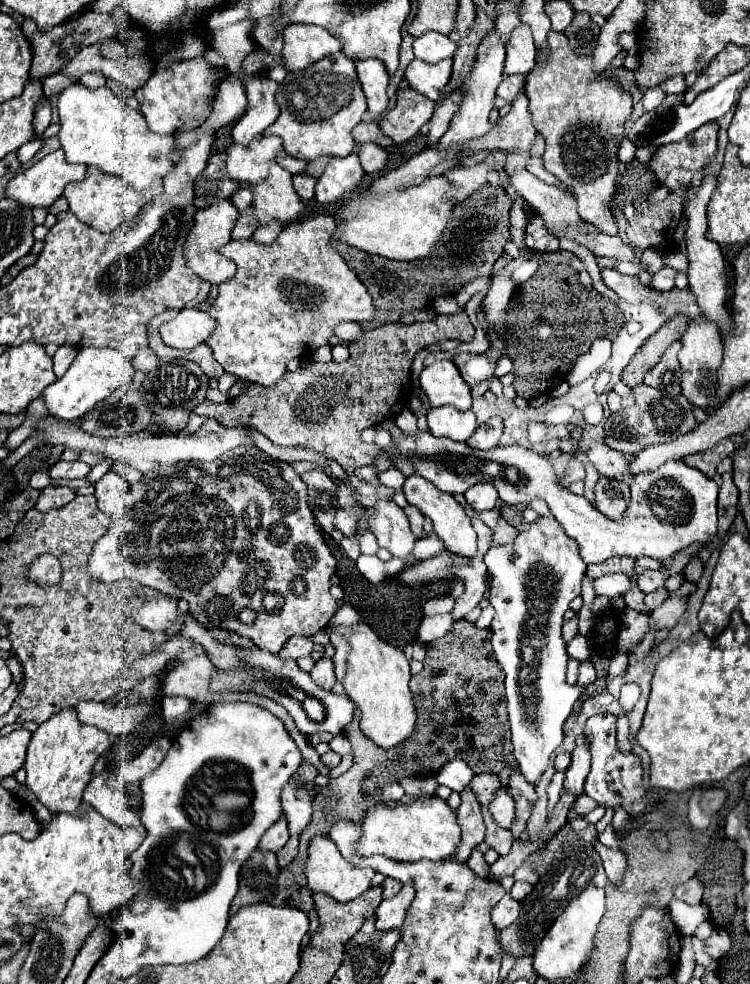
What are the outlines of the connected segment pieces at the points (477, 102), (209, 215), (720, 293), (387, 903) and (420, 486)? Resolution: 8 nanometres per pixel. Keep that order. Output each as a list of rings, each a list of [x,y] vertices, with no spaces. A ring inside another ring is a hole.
[[[491,30],[489,32],[489,54],[485,56],[485,60],[475,62],[471,68],[471,74],[467,76],[467,80],[463,82],[463,104],[459,108],[459,112],[453,116],[449,130],[441,136],[441,140],[437,142],[437,150],[445,150],[449,146],[455,144],[465,144],[473,138],[481,138],[483,134],[489,132],[491,124],[489,124],[489,112],[493,110],[493,100],[495,100],[495,90],[503,80],[503,62],[505,62],[505,44],[501,42],[501,36]]]
[[[219,200],[205,210],[197,210],[195,226],[191,228],[191,232],[185,240],[185,246],[183,246],[183,258],[185,258],[187,266],[199,278],[203,278],[211,284],[221,284],[235,274],[235,264],[231,260],[227,260],[225,256],[221,256],[219,248],[231,240],[231,230],[237,224],[237,218],[239,218],[239,210],[233,206],[231,200]]]
[[[705,176],[695,198],[689,202],[687,210],[685,210],[685,218],[687,218],[687,232],[685,232],[685,240],[687,240],[687,258],[689,258],[689,288],[701,308],[701,314],[705,318],[709,318],[711,322],[715,322],[721,330],[721,334],[725,336],[731,328],[733,328],[733,318],[725,308],[725,300],[727,300],[727,276],[725,269],[725,258],[719,246],[711,240],[705,238],[705,230],[707,230],[707,218],[705,218],[705,208],[709,204],[709,198],[713,194],[717,186],[717,176]]]
[[[405,884],[401,888],[401,892],[389,900],[383,900],[377,908],[377,920],[375,920],[375,928],[377,930],[397,930],[401,928],[403,920],[405,920],[405,912],[411,904],[411,900],[415,898],[415,888],[413,884]]]
[[[413,474],[411,478],[407,478],[405,486],[403,486],[403,494],[407,498],[407,502],[415,508],[421,510],[423,516],[431,518],[433,520],[433,526],[435,526],[435,534],[443,540],[445,548],[449,552],[455,552],[459,556],[473,556],[475,550],[477,550],[477,534],[471,526],[471,520],[469,516],[465,514],[463,506],[447,492],[441,492],[435,484],[427,482],[425,478],[419,478],[417,474]]]

